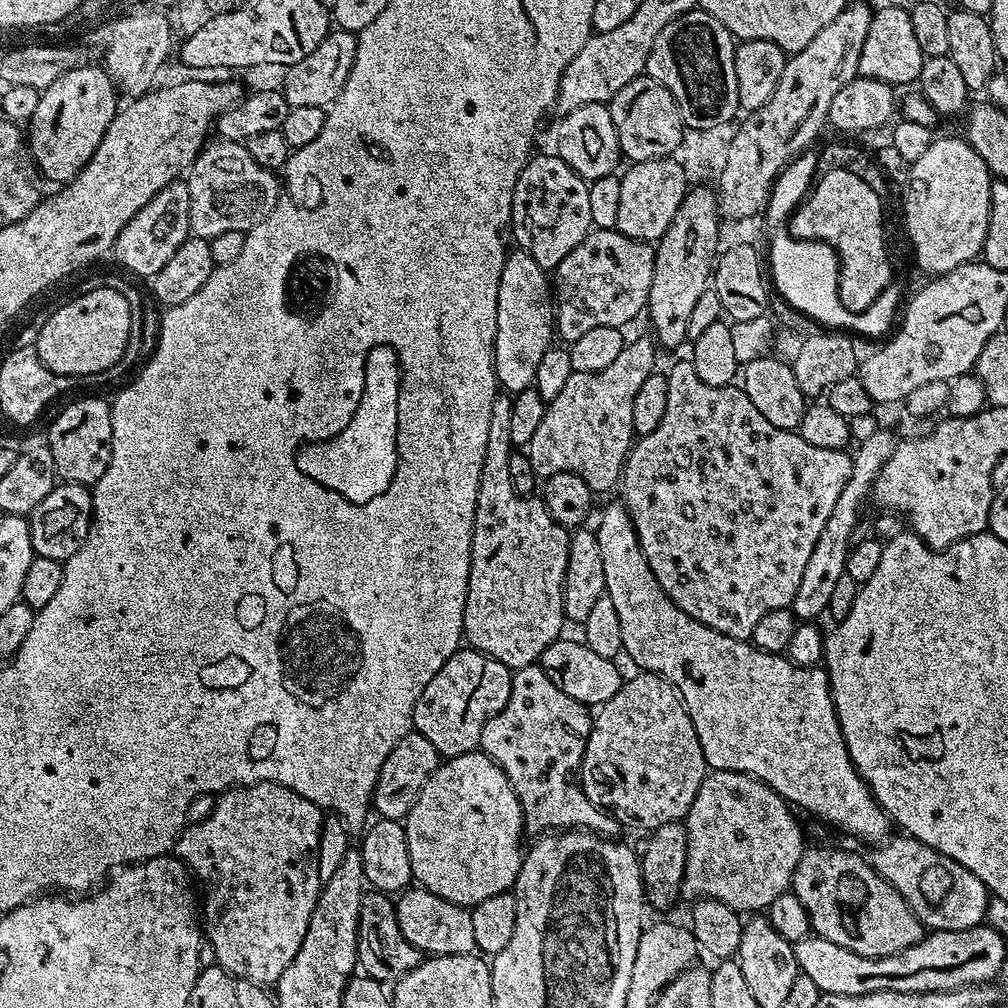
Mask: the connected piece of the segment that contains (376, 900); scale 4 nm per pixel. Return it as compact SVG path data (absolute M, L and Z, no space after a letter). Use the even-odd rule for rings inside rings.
M365 891L362 906L358 909L356 935L356 962L359 971L381 982L395 982L418 967L421 959L421 952L406 942L406 934L402 934L402 926L398 926L393 897L386 892Z

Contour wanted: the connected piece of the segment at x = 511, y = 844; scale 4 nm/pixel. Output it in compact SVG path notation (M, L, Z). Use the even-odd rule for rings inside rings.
M477 750L447 757L434 774L430 774L426 786L422 786L422 794L418 794L418 802L414 802L403 825L410 846L413 881L426 891L438 894L438 898L475 906L515 885L522 859L520 836L525 835L524 815L506 774L485 752Z

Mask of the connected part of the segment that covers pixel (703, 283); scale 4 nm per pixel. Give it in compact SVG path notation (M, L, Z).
M689 187L684 201L678 206L678 214L654 248L653 284L650 286L646 317L652 323L651 331L661 349L676 348L683 340L689 339L690 314L714 275L714 265L721 251L719 230L722 213L717 193L713 189L711 192L710 188Z

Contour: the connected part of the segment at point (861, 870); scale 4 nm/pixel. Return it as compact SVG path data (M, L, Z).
M809 847L805 850L794 870L790 890L806 906L812 932L826 938L826 942L846 946L846 950L854 954L898 954L926 935L924 925L910 910L902 894L881 878L865 857L863 860L840 848Z

